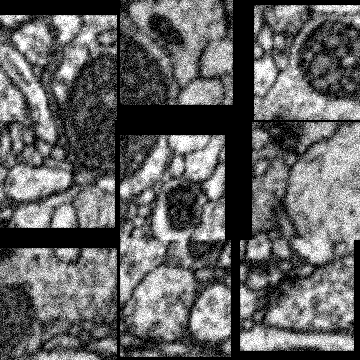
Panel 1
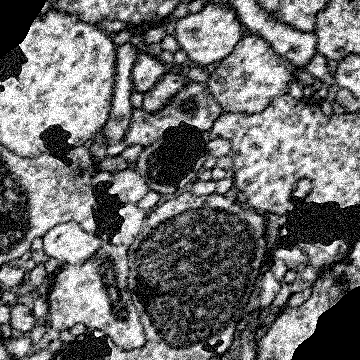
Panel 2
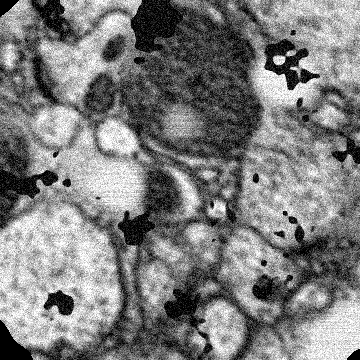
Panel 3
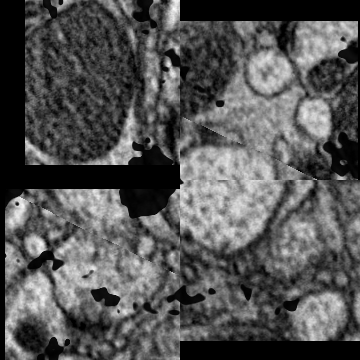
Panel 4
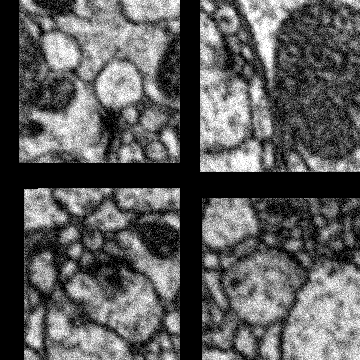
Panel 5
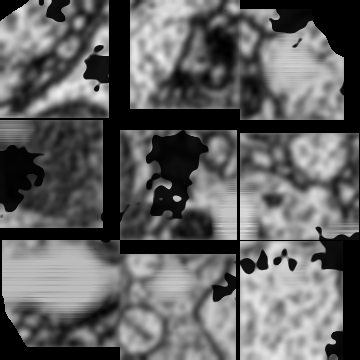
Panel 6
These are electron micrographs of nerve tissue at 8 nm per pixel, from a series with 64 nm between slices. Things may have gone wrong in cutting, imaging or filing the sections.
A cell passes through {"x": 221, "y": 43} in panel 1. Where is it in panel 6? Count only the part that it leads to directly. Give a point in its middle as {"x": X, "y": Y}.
{"x": 138, "y": 330}

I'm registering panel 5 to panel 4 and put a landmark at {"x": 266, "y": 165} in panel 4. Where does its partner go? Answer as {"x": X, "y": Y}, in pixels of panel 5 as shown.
{"x": 134, "y": 2}

